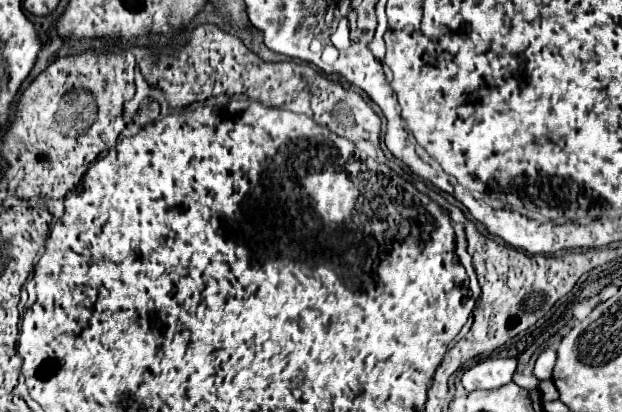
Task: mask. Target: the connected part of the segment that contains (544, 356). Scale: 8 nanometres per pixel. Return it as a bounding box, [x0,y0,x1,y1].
[534,348,556,380]

